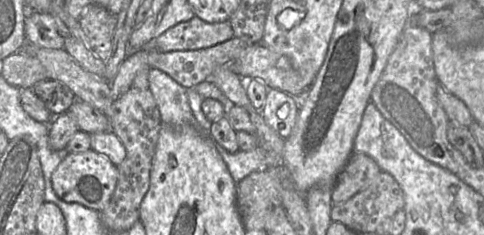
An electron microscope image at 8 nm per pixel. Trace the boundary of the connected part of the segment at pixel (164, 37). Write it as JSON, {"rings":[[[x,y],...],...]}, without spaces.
{"rings":[[[194,16],[189,21],[178,23],[177,25],[169,28],[160,36],[146,43],[141,49],[146,51],[163,52],[199,50],[223,43],[232,37],[234,37],[234,31],[231,27],[230,21],[208,23]]]}

